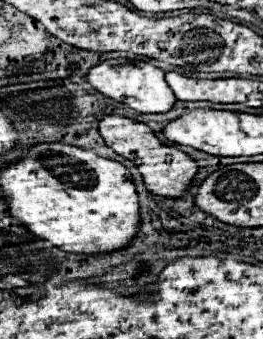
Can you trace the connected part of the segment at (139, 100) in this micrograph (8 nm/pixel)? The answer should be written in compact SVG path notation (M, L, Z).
M106 60L100 62L98 66L94 66L86 80L104 96L124 102L130 108L134 108L136 112L142 114L162 114L172 110L176 96L172 92L172 88L166 84L166 72L152 66L150 62L130 62L130 60Z

